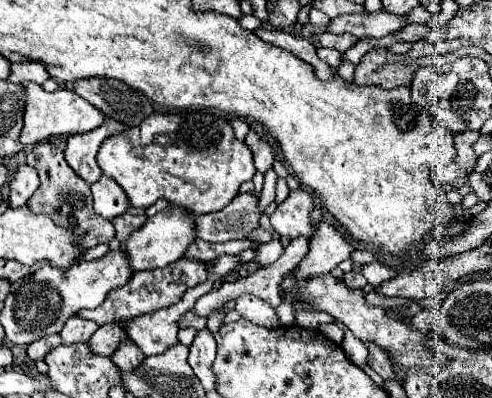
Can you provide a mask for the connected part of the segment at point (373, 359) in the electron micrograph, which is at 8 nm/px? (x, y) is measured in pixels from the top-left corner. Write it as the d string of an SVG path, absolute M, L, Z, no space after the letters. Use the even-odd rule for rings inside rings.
M368 345L368 363L384 381L394 381L396 379L396 371L392 367L390 357L386 357L386 353L382 353L374 345Z

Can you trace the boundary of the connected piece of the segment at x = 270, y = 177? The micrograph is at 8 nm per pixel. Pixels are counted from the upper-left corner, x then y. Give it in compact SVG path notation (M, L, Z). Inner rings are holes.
M270 171L270 173L266 173L264 175L264 189L262 189L262 193L260 193L260 199L258 199L258 209L260 209L260 213L264 213L264 209L274 201L274 197L276 197L276 173L274 171Z

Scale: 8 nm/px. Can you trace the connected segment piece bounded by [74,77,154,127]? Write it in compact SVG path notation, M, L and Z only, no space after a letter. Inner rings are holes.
M80 79L74 83L74 93L98 107L106 117L122 121L128 127L136 127L154 111L148 97L116 79Z

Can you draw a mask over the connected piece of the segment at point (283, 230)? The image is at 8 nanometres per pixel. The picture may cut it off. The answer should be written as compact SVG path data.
M304 189L290 191L288 199L280 203L276 211L270 215L270 223L274 231L278 231L282 237L288 237L290 241L296 237L312 239L318 227L318 223L310 219L312 209L314 209L314 199L308 191Z

